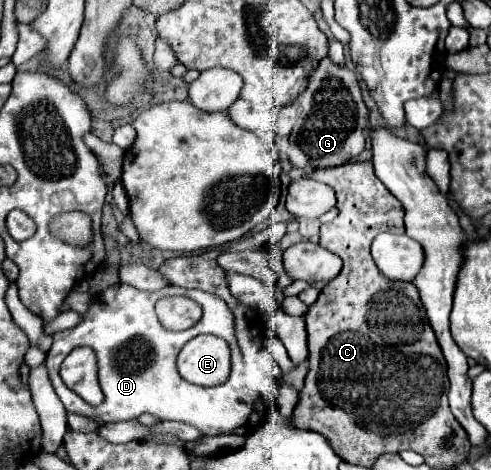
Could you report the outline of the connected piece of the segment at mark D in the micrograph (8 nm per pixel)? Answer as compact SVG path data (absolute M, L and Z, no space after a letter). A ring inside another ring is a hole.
M116 283L96 297L94 305L84 315L80 325L66 331L58 331L52 337L54 343L46 353L44 365L48 369L48 377L52 381L56 395L64 403L66 411L86 415L102 423L128 421L128 419L136 419L142 413L152 413L160 421L184 421L196 425L204 435L222 435L222 433L250 435L262 421L262 415L268 411L266 387L270 387L268 386L270 383L276 383L279 389L283 383L281 369L276 361L266 361L262 333L259 340L254 340L250 344L236 343L234 315L226 305L226 301L214 293L194 291L186 287L170 285L160 291L148 293L148 291L138 291L126 283ZM178 293L186 293L186 297L198 301L204 311L202 319L194 327L184 329L180 333L164 329L154 313L154 303L160 297L178 295ZM200 333L212 333L216 337L222 337L232 349L232 373L228 381L222 385L214 385L214 387L192 385L184 381L176 369L176 357L182 345ZM78 346L90 346L96 354L98 380L105 396L104 403L100 407L90 407L88 403L82 403L82 399L74 391L70 391L58 375L64 357ZM253 394L259 395L255 401Z

